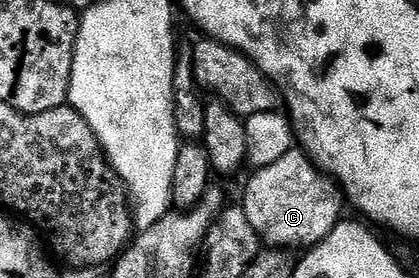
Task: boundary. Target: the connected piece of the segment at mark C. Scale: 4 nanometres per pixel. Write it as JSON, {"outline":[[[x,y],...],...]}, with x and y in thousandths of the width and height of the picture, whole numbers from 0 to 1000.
{"outline":[[[697,540],[649,594],[606,608],[597,626],[575,737],[630,881],[678,899],[730,896],[773,863],[811,802],[811,709],[780,691],[773,637],[730,547]]]}

